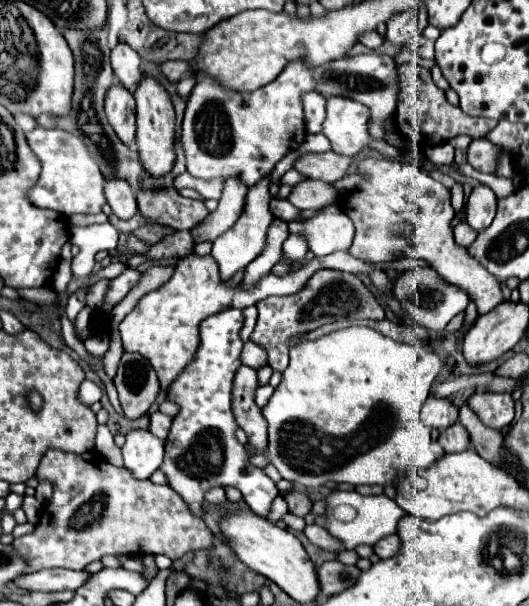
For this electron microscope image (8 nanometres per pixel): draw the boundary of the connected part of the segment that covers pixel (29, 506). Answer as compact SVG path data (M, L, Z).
M24 496L24 504L22 504L22 510L26 512L28 516L28 522L30 524L38 524L38 512L40 512L40 502L34 498L34 496Z

